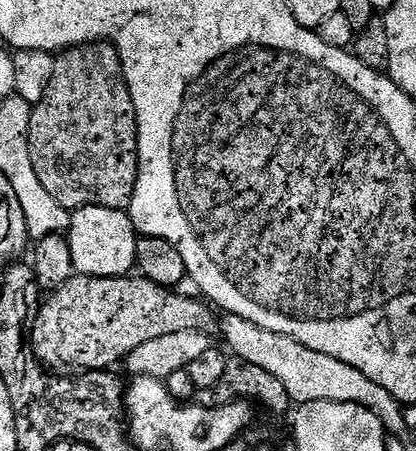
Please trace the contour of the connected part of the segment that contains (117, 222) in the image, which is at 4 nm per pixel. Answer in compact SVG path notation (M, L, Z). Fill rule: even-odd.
M91 205L75 210L66 236L72 268L81 277L127 277L136 269L138 234L131 217L123 209Z

